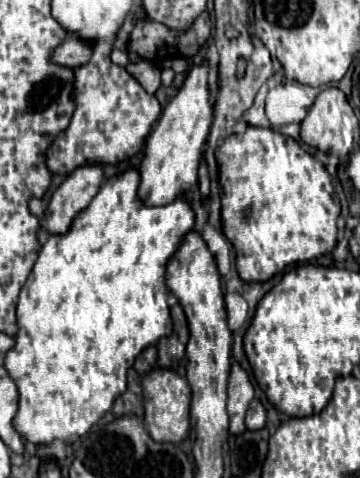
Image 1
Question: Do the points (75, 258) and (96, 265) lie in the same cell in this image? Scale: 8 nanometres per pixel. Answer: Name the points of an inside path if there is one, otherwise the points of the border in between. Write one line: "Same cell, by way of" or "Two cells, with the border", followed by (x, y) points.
Same cell, by way of (85, 263)

